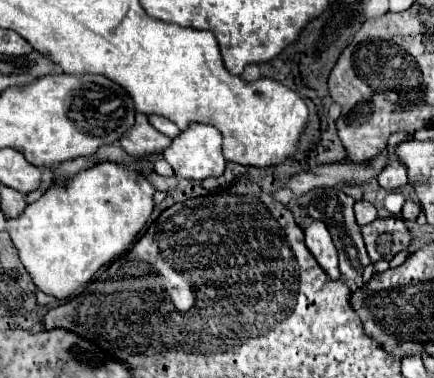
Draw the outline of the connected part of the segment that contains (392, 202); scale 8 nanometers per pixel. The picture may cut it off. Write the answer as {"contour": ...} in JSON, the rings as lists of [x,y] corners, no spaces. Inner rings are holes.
{"contour":[[[390,193],[386,199],[384,199],[384,209],[390,211],[392,215],[398,215],[402,211],[402,205],[404,205],[406,197],[402,193]]]}

